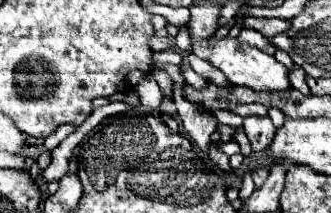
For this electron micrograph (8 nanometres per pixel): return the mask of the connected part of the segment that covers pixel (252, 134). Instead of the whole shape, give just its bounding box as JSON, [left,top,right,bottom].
[244,116,276,152]

